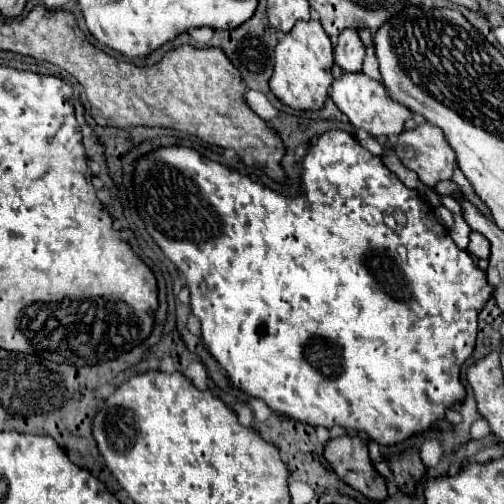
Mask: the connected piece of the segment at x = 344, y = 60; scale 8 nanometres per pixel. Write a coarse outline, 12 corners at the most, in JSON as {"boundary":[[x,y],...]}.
{"boundary":[[356,28],[338,36],[334,62],[346,72],[360,72],[364,44]]}

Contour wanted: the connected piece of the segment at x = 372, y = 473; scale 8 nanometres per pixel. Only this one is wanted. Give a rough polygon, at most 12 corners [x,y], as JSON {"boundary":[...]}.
{"boundary":[[362,438],[328,440],[324,456],[344,482],[366,498],[384,500]]}

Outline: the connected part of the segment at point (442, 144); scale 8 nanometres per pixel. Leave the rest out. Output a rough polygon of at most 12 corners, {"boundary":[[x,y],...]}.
{"boundary":[[432,124],[402,132],[400,162],[422,184],[450,180],[456,154]]}

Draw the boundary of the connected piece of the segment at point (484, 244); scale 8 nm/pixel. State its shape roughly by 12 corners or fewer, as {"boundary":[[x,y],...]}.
{"boundary":[[470,232],[468,252],[480,260],[490,256],[488,240]]}

